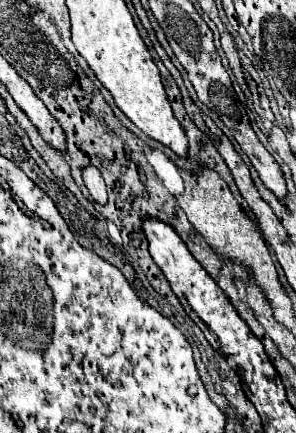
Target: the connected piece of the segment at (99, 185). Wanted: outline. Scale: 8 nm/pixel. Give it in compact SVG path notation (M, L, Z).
M85 167L83 169L83 179L85 179L85 185L87 185L91 197L97 203L105 205L107 203L107 191L105 191L105 181L103 181L99 169L97 167Z

